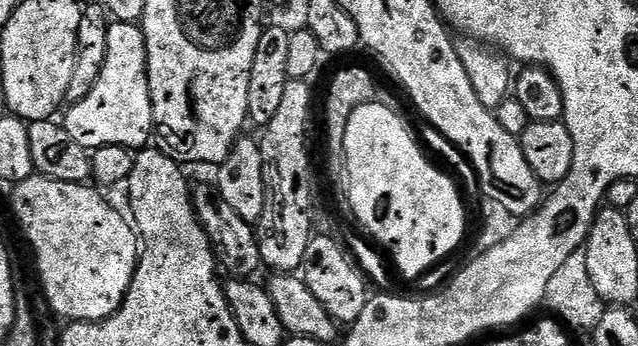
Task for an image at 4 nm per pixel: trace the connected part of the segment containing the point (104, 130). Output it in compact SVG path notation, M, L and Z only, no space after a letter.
M110 23L103 74L99 74L99 82L95 82L91 94L87 94L83 102L68 105L67 111L63 117L67 134L84 148L123 146L141 150L150 143L149 135L155 131L155 125L147 78L147 46L145 35L136 23Z

